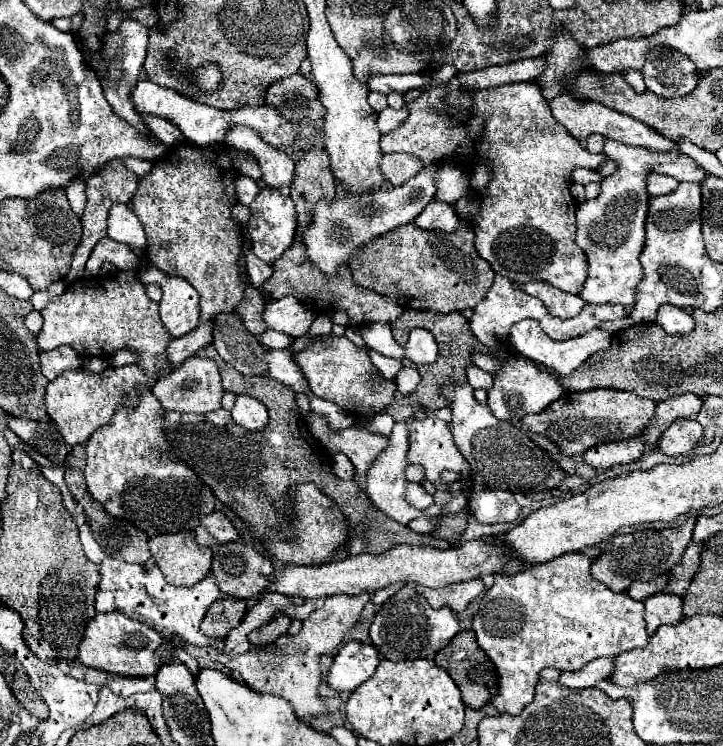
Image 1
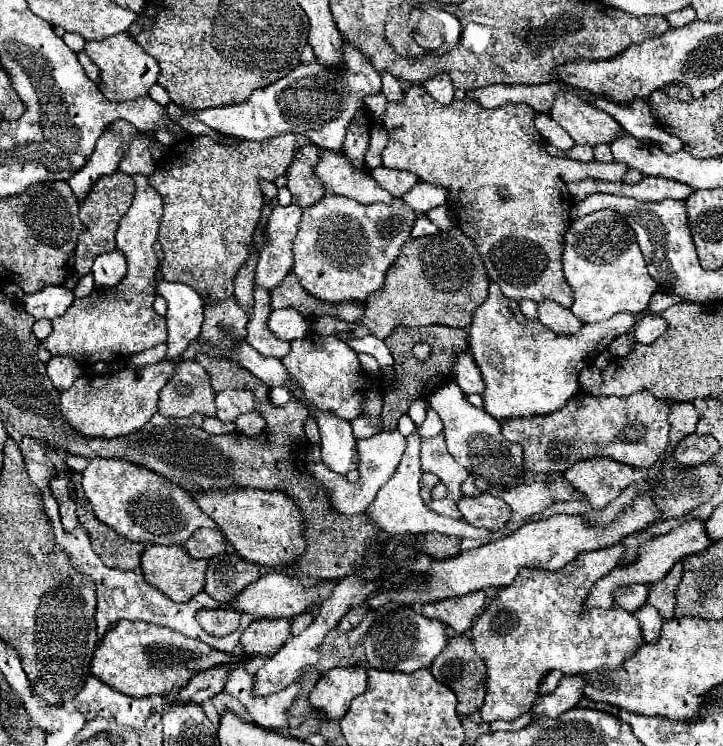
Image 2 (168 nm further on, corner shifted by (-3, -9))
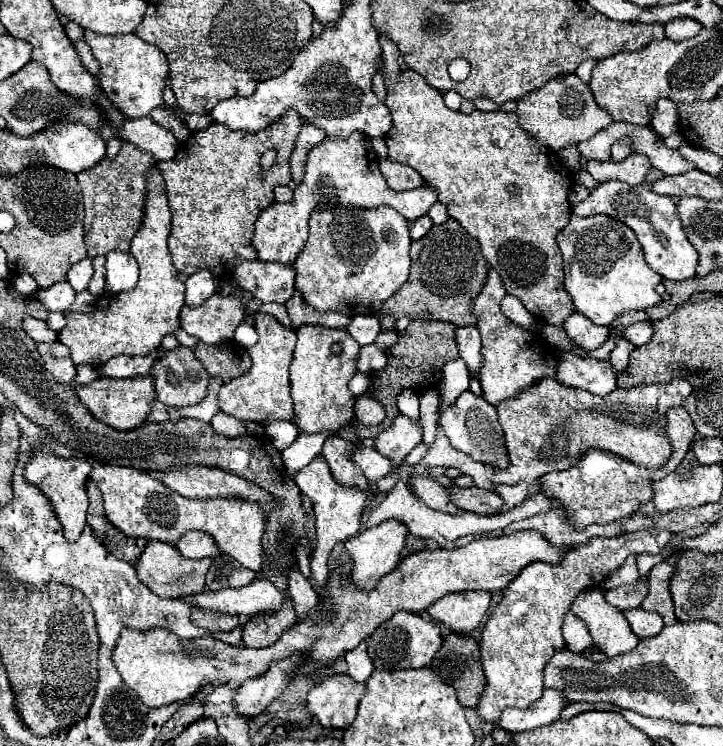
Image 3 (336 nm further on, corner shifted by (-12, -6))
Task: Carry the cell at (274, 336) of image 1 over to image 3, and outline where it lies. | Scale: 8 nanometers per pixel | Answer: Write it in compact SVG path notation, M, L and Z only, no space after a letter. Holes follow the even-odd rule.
M256 311L254 327L258 331L258 343L248 349L252 357L252 369L220 387L218 405L224 413L240 419L254 421L260 425L268 425L276 419L292 419L294 407L290 397L290 381L288 381L288 365L292 361L292 351L296 345L296 333L284 325L280 325L272 315ZM264 421L264 423L262 423Z

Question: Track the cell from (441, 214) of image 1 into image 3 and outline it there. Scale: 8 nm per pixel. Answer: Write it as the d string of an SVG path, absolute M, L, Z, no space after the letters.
M424 215L424 217L420 217L420 219L416 219L414 223L410 223L410 237L412 239L420 239L420 237L424 237L430 229L432 229L432 219L428 217L428 215Z

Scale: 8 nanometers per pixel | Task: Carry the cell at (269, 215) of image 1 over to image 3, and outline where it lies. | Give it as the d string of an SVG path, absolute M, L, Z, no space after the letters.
M246 261L236 271L236 281L262 303L284 303L294 291L294 267L278 261Z

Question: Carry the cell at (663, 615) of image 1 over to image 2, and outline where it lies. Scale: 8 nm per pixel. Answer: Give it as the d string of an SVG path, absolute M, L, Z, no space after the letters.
M645 604L645 606L641 606L639 610L635 610L633 616L635 616L637 622L641 624L643 640L645 640L645 642L657 642L657 640L659 640L659 632L661 632L661 624L663 624L659 612L657 612L653 606Z

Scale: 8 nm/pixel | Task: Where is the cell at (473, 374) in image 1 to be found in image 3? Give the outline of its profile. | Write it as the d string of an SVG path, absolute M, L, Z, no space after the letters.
M458 327L456 329L456 343L458 343L460 357L464 359L468 371L470 371L470 377L478 379L482 363L484 363L482 341L480 341L478 329L476 327Z

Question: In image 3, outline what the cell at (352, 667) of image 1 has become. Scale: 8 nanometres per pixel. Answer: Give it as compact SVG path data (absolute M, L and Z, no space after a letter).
M346 673L328 675L308 693L308 711L324 727L344 729L356 719L364 691L366 683L358 683Z

